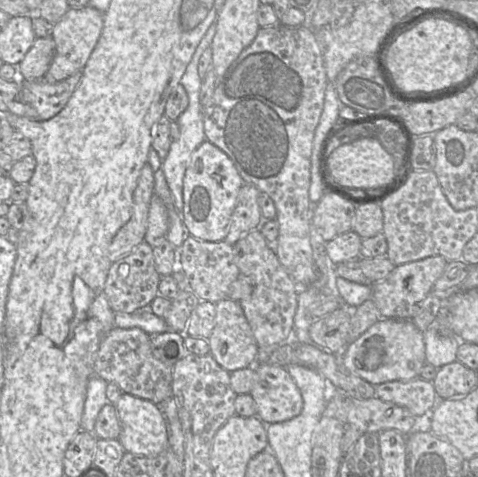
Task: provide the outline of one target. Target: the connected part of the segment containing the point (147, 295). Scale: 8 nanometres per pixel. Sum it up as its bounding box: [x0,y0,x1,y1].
[105,242,161,313]

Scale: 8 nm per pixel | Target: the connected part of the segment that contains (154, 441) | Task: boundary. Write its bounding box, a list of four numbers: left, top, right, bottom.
[113,393,167,458]

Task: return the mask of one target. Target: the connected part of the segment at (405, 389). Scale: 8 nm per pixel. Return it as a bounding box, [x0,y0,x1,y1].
[375,376,438,418]

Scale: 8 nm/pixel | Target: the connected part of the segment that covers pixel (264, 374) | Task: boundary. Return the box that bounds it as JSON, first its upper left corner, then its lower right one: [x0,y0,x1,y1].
[250,365,303,424]

